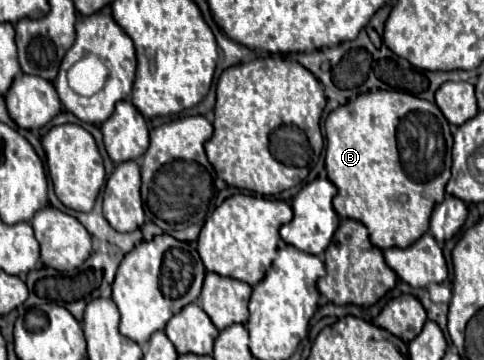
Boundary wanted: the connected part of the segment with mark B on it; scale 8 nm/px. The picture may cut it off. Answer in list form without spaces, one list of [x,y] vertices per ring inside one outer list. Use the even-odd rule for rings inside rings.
[[[399,91],[363,93],[355,101],[349,101],[347,105],[341,105],[329,113],[325,119],[325,135],[325,169],[329,181],[337,187],[337,197],[333,199],[337,215],[363,223],[369,229],[371,243],[379,249],[405,249],[413,245],[429,229],[431,211],[437,203],[443,201],[445,185],[451,177],[449,151],[437,149],[437,155],[431,155],[431,141],[441,147],[447,143],[449,147],[449,123],[437,105]]]

